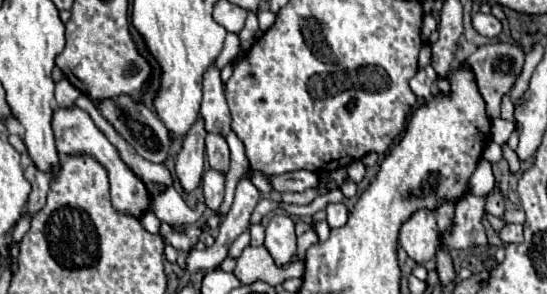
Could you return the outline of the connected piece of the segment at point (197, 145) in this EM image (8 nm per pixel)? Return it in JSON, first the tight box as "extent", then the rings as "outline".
{"extent":[175,118,205,192],"outline":[[[201,118],[193,124],[187,138],[183,140],[183,150],[175,162],[175,176],[183,192],[191,192],[199,186],[203,164],[205,164],[205,128],[201,126]]]}

